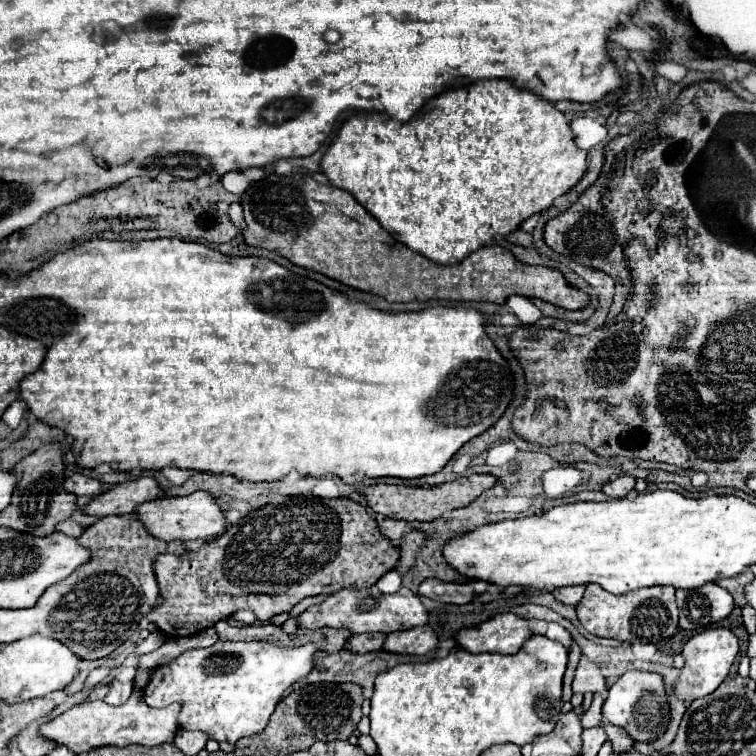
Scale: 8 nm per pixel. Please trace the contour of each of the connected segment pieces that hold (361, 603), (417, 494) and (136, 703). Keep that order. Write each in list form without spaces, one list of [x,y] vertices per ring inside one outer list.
[[[374,585],[370,589],[360,589],[360,591],[342,589],[330,595],[322,603],[312,605],[304,613],[300,613],[296,619],[296,625],[300,629],[312,629],[312,631],[320,627],[344,627],[350,633],[372,633],[372,631],[392,633],[400,629],[426,625],[426,621],[428,621],[428,613],[420,603],[420,597],[414,595],[410,589],[400,587],[396,593],[386,595],[386,593],[378,593],[378,587]]]
[[[464,475],[452,483],[444,483],[444,485],[436,485],[436,487],[428,487],[428,489],[378,483],[378,485],[370,485],[370,487],[360,487],[358,493],[362,493],[366,497],[366,503],[374,513],[380,513],[384,517],[404,519],[404,521],[434,521],[450,509],[458,509],[458,507],[472,503],[474,499],[480,497],[482,491],[490,489],[494,483],[496,483],[494,475],[470,475],[470,477]]]
[[[132,693],[132,697],[124,705],[118,705],[118,707],[108,705],[104,701],[86,701],[86,703],[74,705],[60,717],[40,725],[38,735],[54,741],[56,745],[68,747],[76,755],[92,751],[96,747],[106,747],[106,745],[126,747],[126,745],[136,743],[144,747],[154,747],[154,745],[162,745],[174,739],[178,731],[178,723],[176,723],[178,711],[180,711],[180,703],[172,703],[166,709],[152,709],[144,703],[140,693]]]

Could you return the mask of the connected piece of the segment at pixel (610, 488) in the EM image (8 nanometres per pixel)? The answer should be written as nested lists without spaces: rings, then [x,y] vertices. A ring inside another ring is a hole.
[[[620,475],[620,477],[612,479],[612,481],[608,481],[602,491],[604,491],[608,497],[626,497],[626,495],[632,493],[634,483],[636,483],[636,479],[634,479],[632,475]]]

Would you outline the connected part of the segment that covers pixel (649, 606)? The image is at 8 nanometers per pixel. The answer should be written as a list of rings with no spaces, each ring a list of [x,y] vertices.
[[[586,585],[584,597],[576,605],[576,615],[582,627],[596,637],[618,639],[628,643],[658,643],[668,639],[678,629],[678,609],[674,587],[646,587],[624,595],[612,595],[598,585]]]

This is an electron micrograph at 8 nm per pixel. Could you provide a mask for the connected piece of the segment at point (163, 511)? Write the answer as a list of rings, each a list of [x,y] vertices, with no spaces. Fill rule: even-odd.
[[[196,491],[188,497],[174,497],[174,499],[160,497],[154,501],[146,501],[138,505],[138,509],[134,511],[134,517],[142,521],[142,525],[152,537],[158,537],[164,541],[190,541],[190,539],[210,541],[222,535],[222,531],[226,531],[228,527],[216,499],[206,491]]]

